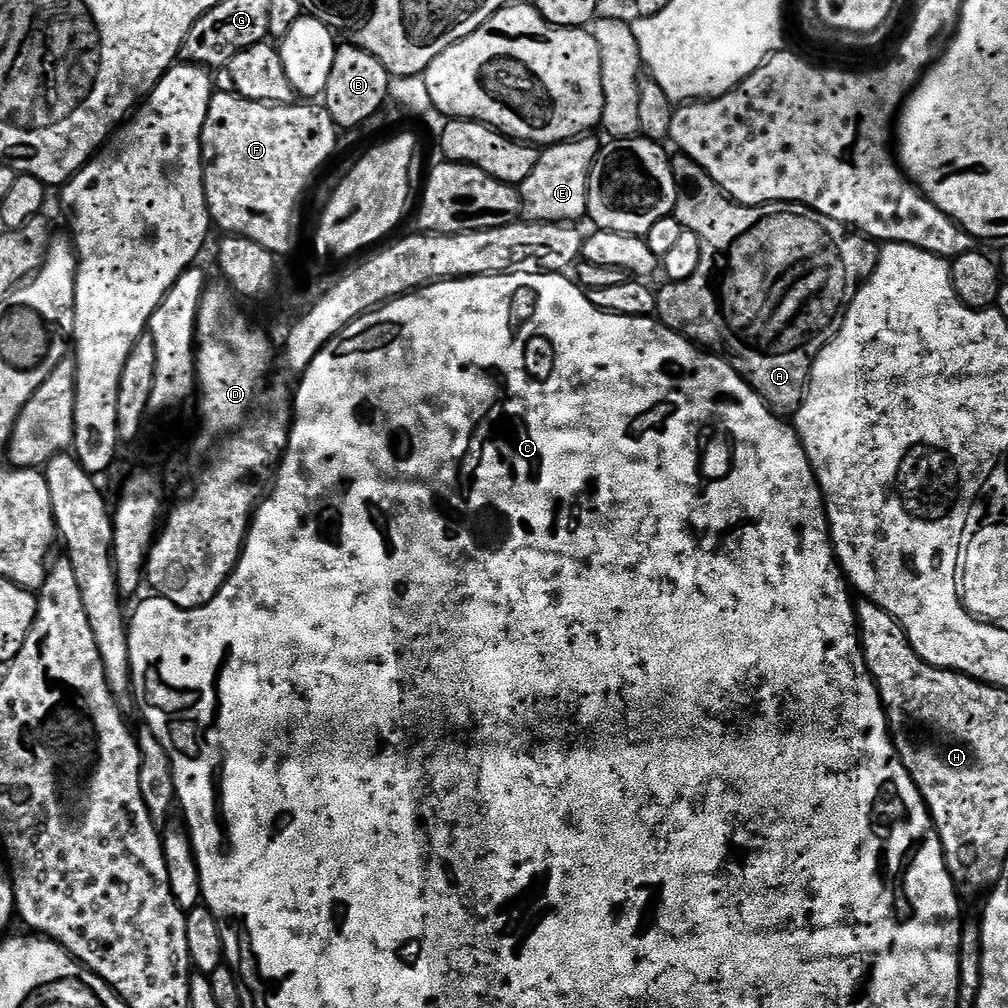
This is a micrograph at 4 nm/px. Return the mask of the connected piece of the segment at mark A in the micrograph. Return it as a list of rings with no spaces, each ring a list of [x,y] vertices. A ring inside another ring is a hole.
[[[677,151],[671,157],[672,173],[676,179],[676,221],[683,226],[684,231],[698,234],[698,242],[702,242],[702,259],[698,262],[698,270],[690,274],[690,278],[665,283],[664,289],[656,292],[656,316],[661,324],[670,330],[679,332],[688,340],[695,342],[699,347],[717,355],[727,362],[741,378],[764,399],[765,404],[781,418],[791,417],[799,410],[804,400],[804,394],[808,386],[808,379],[812,373],[812,363],[816,361],[816,355],[832,341],[836,335],[836,329],[844,320],[852,299],[856,296],[856,289],[868,279],[868,275],[876,268],[880,257],[880,248],[877,241],[868,239],[863,232],[855,231],[846,224],[839,224],[834,218],[826,218],[826,214],[818,214],[813,208],[804,204],[739,204],[731,200],[690,158],[686,153]]]

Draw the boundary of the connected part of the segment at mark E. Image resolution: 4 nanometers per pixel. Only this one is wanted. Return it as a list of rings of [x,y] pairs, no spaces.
[[[585,134],[574,140],[547,145],[540,152],[530,178],[518,185],[522,212],[528,220],[543,224],[580,222],[588,215],[588,171],[596,161],[598,143],[595,135]]]

